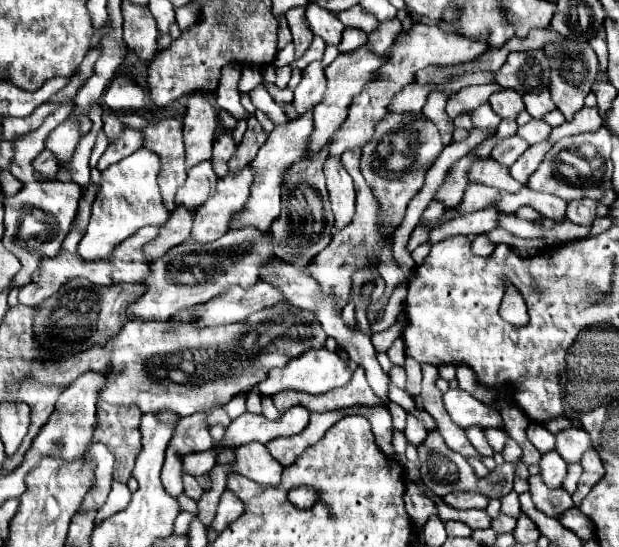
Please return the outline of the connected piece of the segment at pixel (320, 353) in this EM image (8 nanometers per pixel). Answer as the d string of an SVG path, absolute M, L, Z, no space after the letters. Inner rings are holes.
M327 348L307 350L299 358L293 358L287 366L271 370L269 378L259 384L259 392L263 396L273 396L273 394L283 392L283 390L299 390L299 392L307 392L307 394L325 394L333 388L345 386L351 380L351 374L355 372L355 368L357 368L355 362L349 360L345 364L335 352L329 352Z

